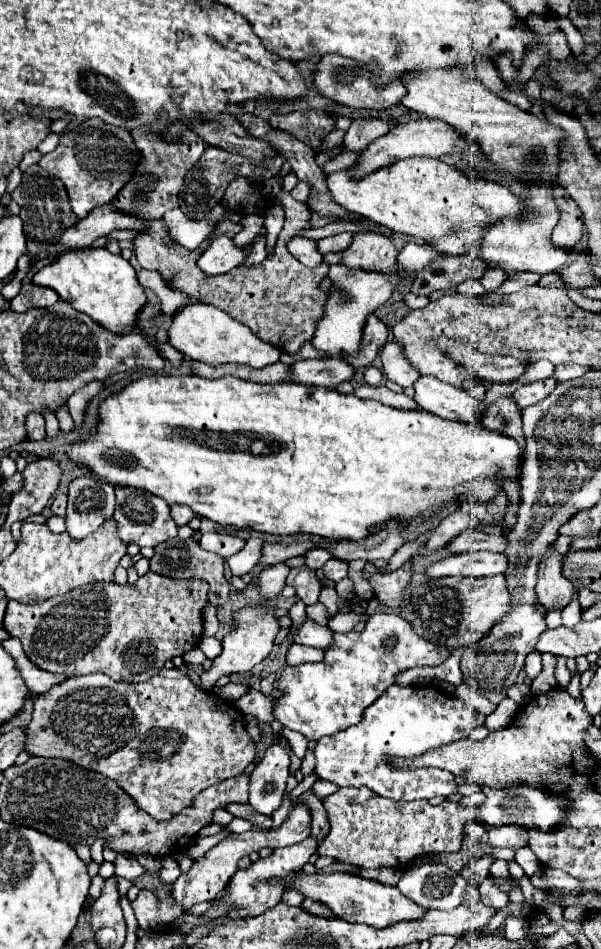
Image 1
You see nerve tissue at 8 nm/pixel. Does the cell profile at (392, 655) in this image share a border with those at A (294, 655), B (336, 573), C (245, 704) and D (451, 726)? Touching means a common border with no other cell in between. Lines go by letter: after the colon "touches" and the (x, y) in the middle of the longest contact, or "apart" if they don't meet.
A: touches (307, 662)
B: apart
C: touches (272, 710)
D: touches (360, 718)

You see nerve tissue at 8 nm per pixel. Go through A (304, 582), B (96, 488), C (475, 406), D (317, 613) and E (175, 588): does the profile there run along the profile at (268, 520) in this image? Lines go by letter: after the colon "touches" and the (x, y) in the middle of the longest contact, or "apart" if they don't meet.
A: apart
B: touches (102, 479)
C: touches (448, 418)
D: apart
E: apart

